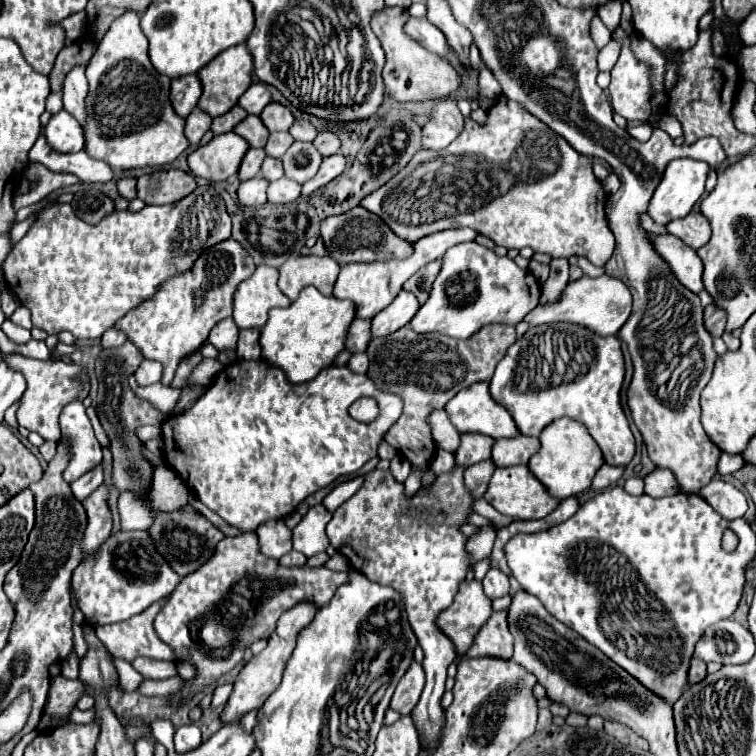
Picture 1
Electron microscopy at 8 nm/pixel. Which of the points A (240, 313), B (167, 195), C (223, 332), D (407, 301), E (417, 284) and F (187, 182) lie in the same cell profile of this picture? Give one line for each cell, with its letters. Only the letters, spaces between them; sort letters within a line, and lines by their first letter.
A
B F
C
D
E

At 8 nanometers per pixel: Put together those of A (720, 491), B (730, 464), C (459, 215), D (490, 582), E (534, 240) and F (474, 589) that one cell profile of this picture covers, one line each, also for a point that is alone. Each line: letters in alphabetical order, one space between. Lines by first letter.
A
B
C E
D
F

